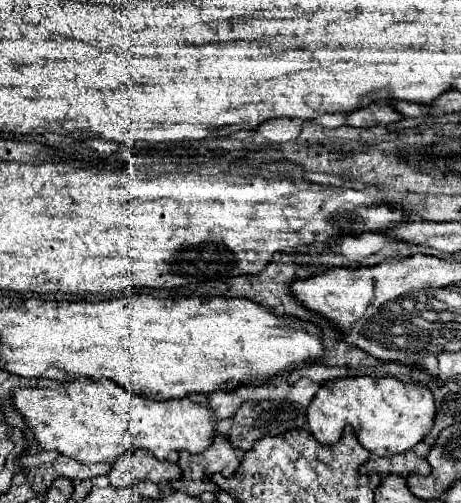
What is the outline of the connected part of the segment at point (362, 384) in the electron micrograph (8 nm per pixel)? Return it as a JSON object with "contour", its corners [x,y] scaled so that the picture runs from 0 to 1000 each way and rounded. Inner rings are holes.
{"contour":[[[774,748],[705,759],[666,811],[666,843],[696,883],[727,883],[748,843],[766,847],[787,891],[818,907],[844,907],[892,895],[935,855],[944,831],[944,799],[931,771],[879,763],[861,751]]]}

